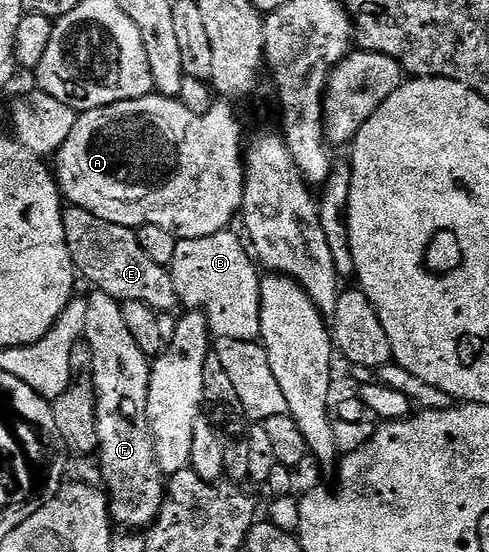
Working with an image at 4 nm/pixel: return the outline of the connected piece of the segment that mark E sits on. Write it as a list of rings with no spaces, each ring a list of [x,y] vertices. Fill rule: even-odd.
[[[75,206],[65,207],[64,229],[76,271],[93,284],[93,289],[110,294],[121,302],[142,302],[160,314],[178,308],[171,271],[165,265],[154,262],[154,258],[142,250],[139,235],[133,229],[106,222]]]

